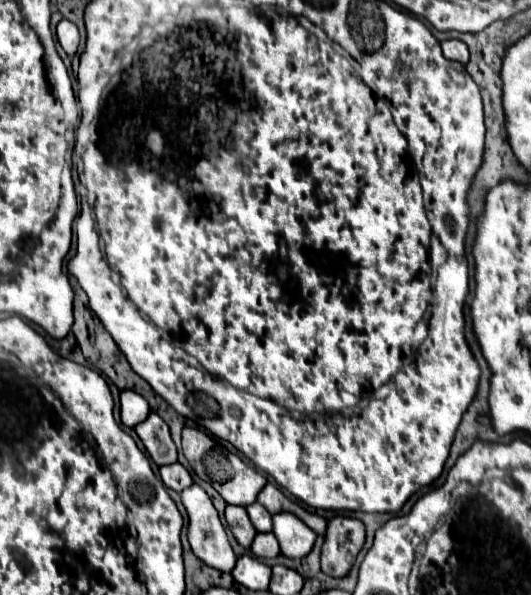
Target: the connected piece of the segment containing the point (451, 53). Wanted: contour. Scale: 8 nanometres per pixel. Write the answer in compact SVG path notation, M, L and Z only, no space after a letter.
M444 40L442 42L442 52L450 60L458 60L462 64L468 62L468 46L460 40Z

